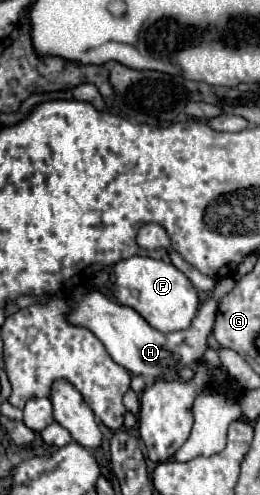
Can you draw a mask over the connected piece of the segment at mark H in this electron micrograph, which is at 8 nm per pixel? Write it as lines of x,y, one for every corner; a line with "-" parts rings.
231,277
219,279
215,283
211,297
201,305
201,311
195,315
191,327
183,329
183,331
161,333
161,331
153,329
135,309
119,305
117,301
107,299
99,291
87,291
87,289
77,289
73,293
77,305
69,313
69,321
73,325
83,325
83,327
91,329
105,345
111,359
115,363
119,363
121,367
125,367
129,373
141,375
141,377
151,377
151,379
155,379
155,377
177,379
177,373
183,367
193,365
203,357
203,353
207,349
207,337
213,329
219,299
223,295
227,295
233,287
235,287
235,279
231,279

